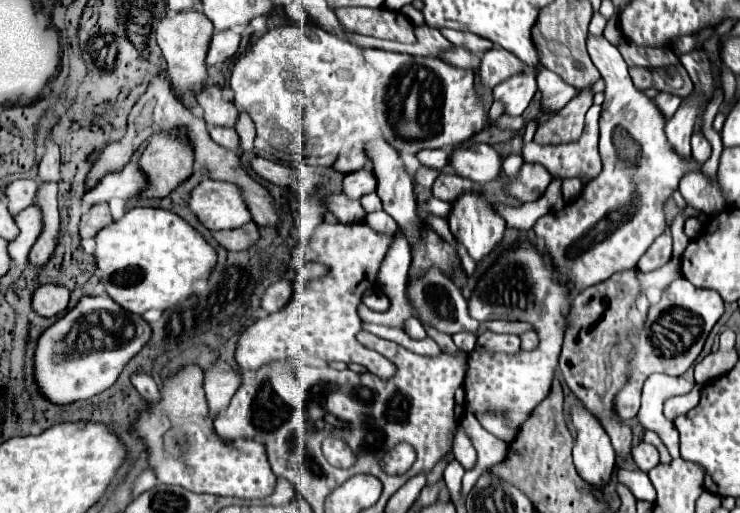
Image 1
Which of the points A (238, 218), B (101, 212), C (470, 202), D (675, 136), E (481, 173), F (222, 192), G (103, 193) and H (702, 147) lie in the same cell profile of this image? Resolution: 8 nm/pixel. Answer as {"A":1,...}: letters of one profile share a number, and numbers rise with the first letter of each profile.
{"A":1,"B":2,"C":3,"D":4,"E":5,"F":1,"G":6,"H":7}

